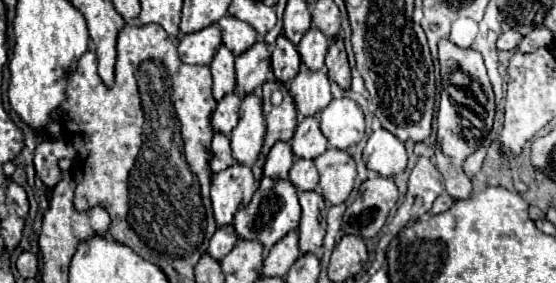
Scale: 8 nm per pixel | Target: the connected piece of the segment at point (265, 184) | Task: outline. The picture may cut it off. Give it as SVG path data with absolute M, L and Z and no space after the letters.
M262 178L256 196L252 196L250 204L240 208L234 216L234 230L236 236L242 240L256 240L270 250L276 242L280 242L288 232L296 230L300 224L300 204L298 204L298 190L292 186L290 180L272 180Z

